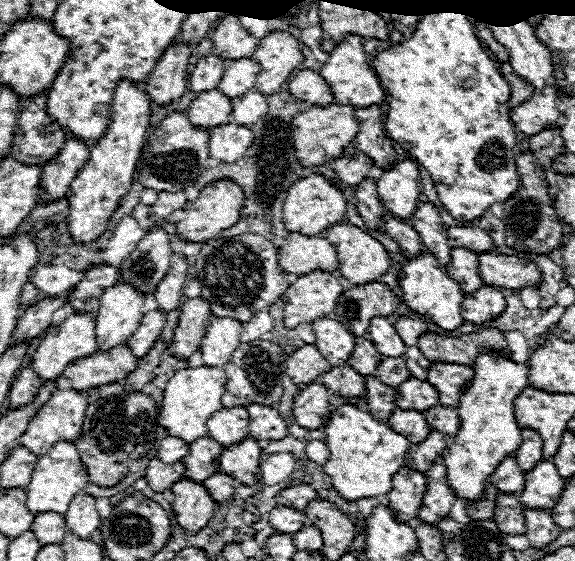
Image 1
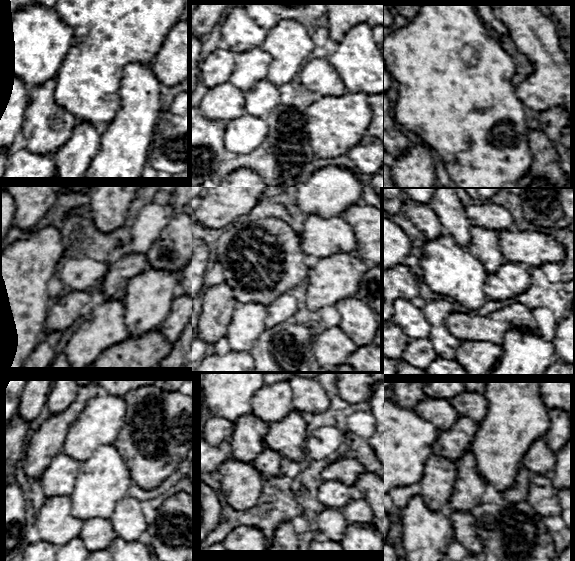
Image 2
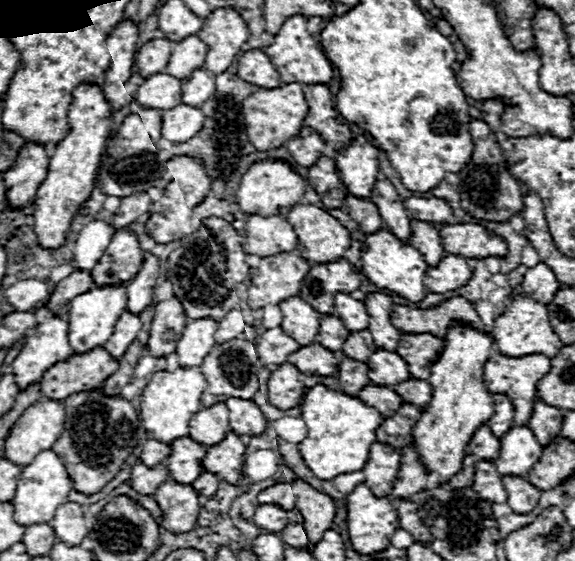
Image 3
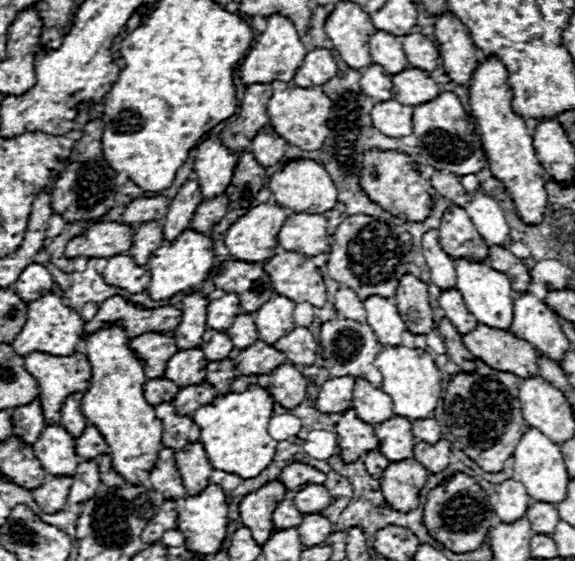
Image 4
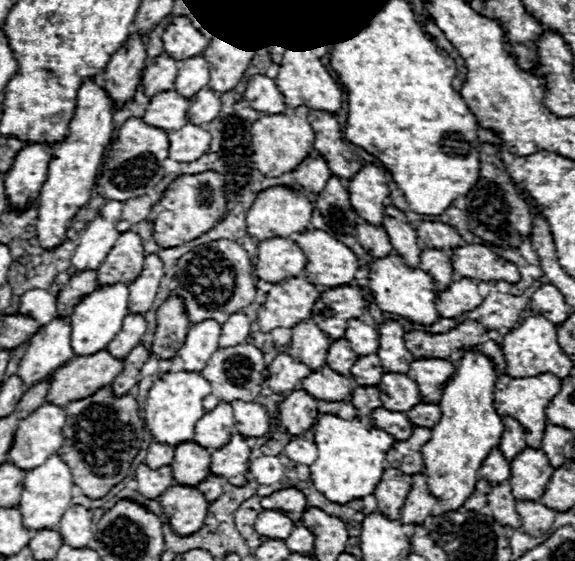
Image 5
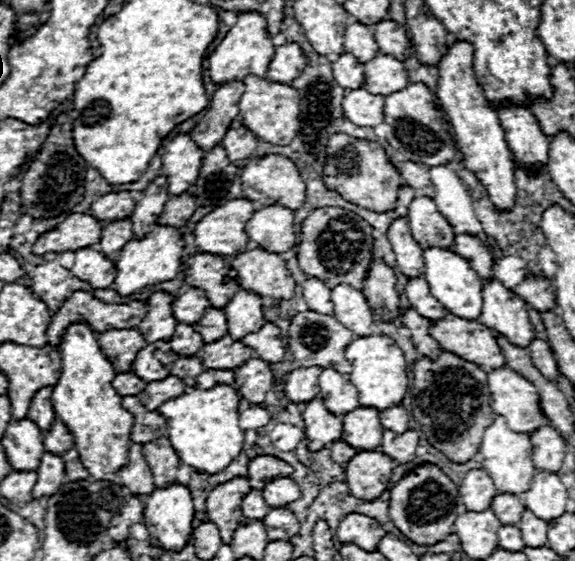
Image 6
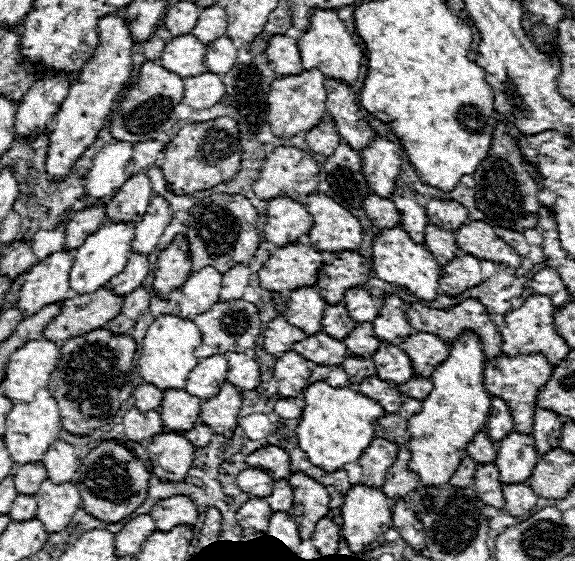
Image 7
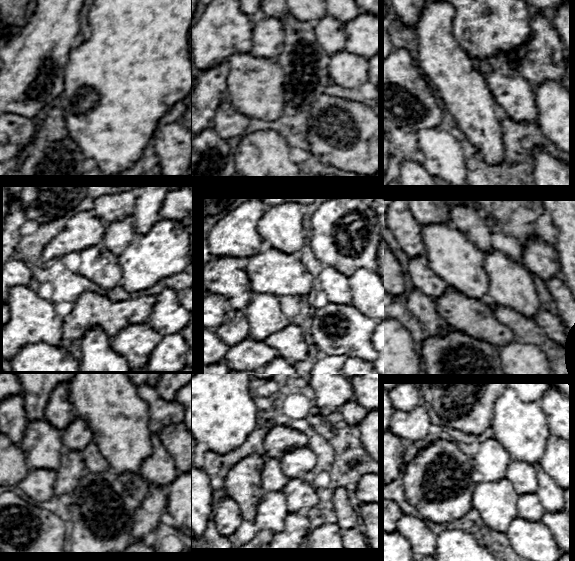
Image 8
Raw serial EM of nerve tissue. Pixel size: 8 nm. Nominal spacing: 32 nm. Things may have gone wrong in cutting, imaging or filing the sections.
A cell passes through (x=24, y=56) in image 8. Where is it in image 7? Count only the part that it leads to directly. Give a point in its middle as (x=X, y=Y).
(x=524, y=80)

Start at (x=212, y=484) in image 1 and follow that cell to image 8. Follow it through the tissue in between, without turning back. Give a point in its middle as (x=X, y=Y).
(x=353, y=414)

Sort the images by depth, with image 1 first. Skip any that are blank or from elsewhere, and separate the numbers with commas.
1, 2, 3, 4, 5, 6, 7, 8

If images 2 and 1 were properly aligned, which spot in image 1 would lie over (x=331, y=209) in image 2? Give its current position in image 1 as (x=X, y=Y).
(x=314, y=228)

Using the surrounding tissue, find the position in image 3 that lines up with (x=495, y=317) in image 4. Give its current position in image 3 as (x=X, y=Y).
(x=87, y=337)

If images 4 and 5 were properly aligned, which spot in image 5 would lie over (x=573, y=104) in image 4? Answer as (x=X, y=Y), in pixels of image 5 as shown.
(x=7, y=133)

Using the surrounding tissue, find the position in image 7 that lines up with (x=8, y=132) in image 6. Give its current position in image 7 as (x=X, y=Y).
(x=555, y=144)

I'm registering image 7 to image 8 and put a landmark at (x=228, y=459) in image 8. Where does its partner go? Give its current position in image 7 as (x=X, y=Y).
(x=325, y=480)

